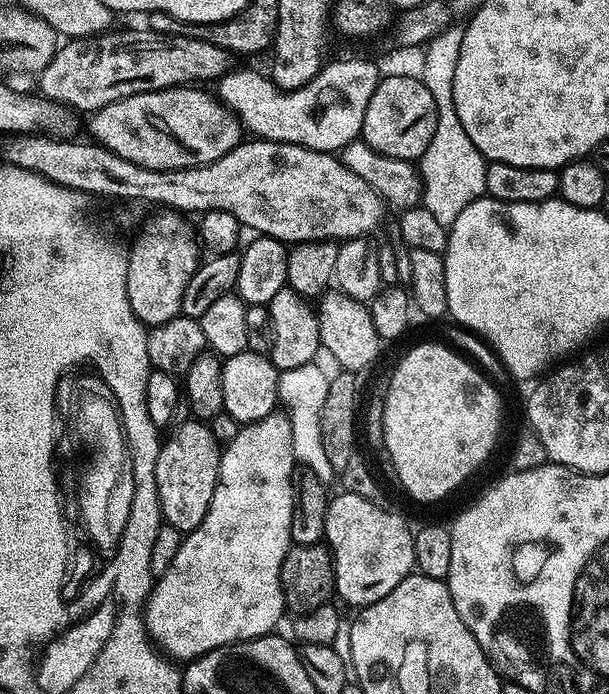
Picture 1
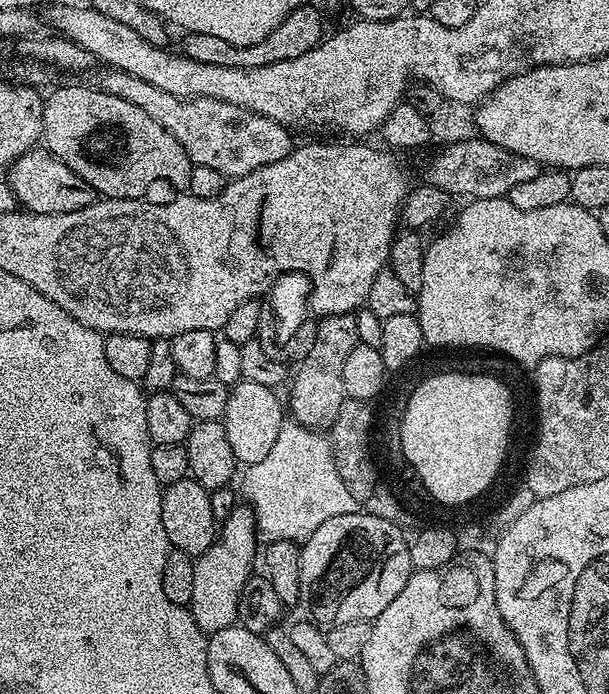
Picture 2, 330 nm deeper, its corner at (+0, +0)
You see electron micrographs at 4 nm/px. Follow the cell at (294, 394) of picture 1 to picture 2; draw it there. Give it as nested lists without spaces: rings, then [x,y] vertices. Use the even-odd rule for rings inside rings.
[[[285,422],[278,430],[278,439],[262,462],[243,469],[242,496],[256,519],[256,531],[265,541],[293,540],[303,542],[330,518],[354,514],[358,504],[346,490],[335,466],[331,441],[323,431],[295,422]]]

